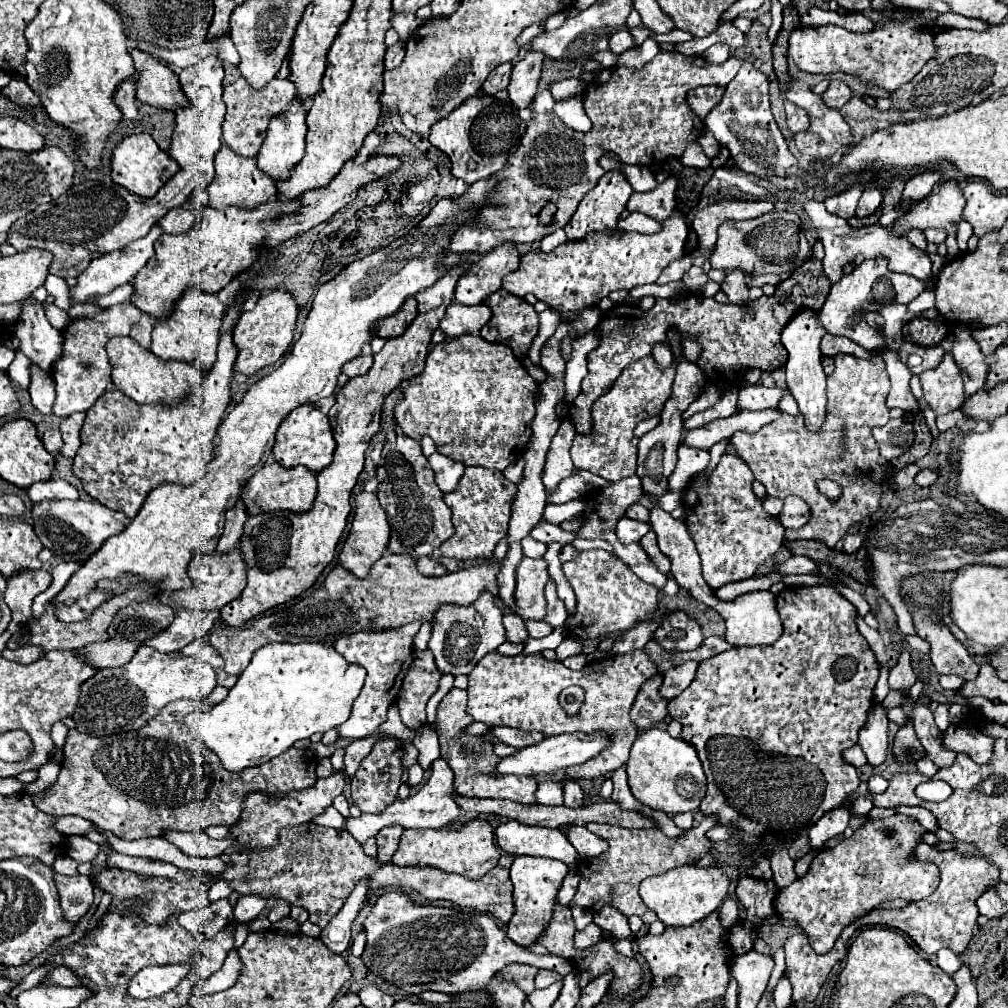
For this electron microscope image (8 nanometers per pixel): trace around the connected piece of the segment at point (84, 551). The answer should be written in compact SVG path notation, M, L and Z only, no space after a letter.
M82 499L36 503L32 509L32 519L34 531L42 545L62 561L86 561L102 547L108 537L120 533L130 521L126 515L122 515L122 511L112 511L108 507L102 507L100 503Z

